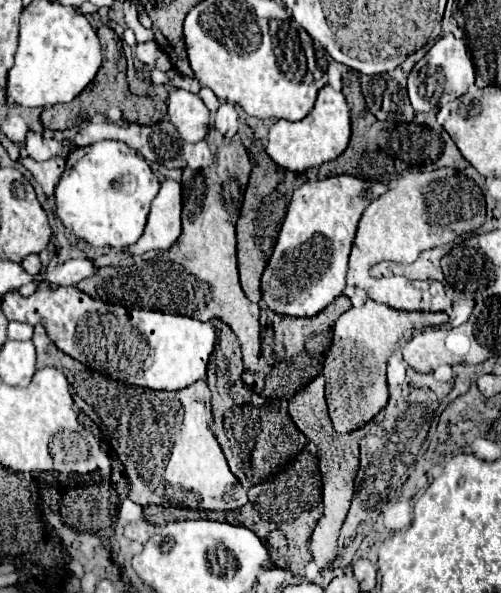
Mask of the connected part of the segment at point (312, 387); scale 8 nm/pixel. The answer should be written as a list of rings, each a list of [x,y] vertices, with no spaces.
[[[324,376],[314,378],[304,390],[300,390],[290,400],[288,412],[294,420],[294,424],[298,426],[298,430],[310,442],[314,442],[316,448],[318,448],[318,466],[320,466],[320,474],[322,474],[322,492],[324,492],[324,516],[318,520],[318,524],[312,532],[310,552],[312,552],[316,566],[324,568],[336,558],[336,538],[338,538],[338,532],[344,524],[344,518],[348,514],[350,500],[352,500],[352,494],[354,494],[354,478],[356,478],[356,472],[358,472],[358,442],[362,440],[362,436],[366,435],[372,423],[368,423],[365,427],[354,430],[350,434],[338,434],[332,428],[332,422],[330,422],[328,410],[326,410]]]

